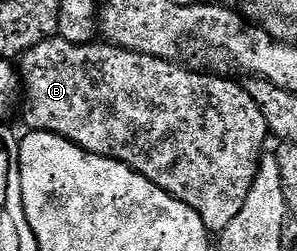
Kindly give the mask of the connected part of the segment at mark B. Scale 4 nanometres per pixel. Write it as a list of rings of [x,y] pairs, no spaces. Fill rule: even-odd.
[[[54,37],[35,45],[19,59],[19,78],[23,84],[23,111],[25,107],[25,123],[29,131],[50,131],[67,141],[71,141],[92,155],[102,155],[108,159],[127,165],[132,171],[137,171],[147,181],[151,181],[159,189],[175,197],[183,205],[187,205],[199,213],[205,228],[211,233],[220,233],[235,221],[239,209],[243,209],[243,201],[247,201],[247,193],[251,193],[251,185],[257,176],[257,165],[266,150],[265,139],[270,138],[269,126],[248,90],[229,79],[220,79],[217,73],[202,73],[197,69],[169,63],[159,57],[151,57],[134,51],[124,51],[121,47],[111,47],[104,41],[92,43],[72,43],[60,37]]]

